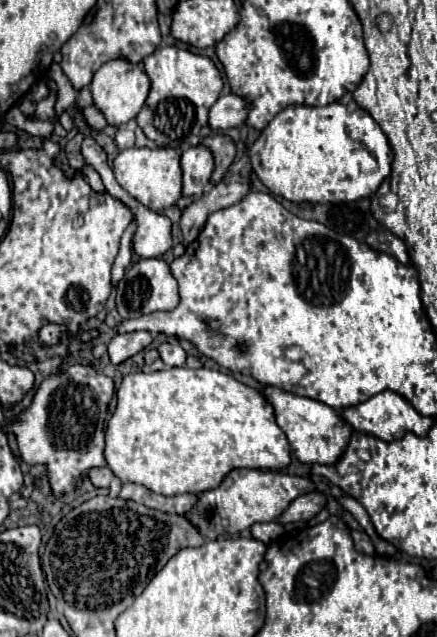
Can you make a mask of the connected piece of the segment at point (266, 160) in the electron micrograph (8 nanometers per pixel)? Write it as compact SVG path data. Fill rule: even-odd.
M329 103L325 107L291 105L283 109L261 131L259 139L251 147L249 159L255 175L271 193L281 195L287 201L295 201L295 203L331 203L331 201L355 201L357 197L367 197L375 193L379 183L391 173L393 153L381 127L367 111L363 109L349 111L341 103ZM361 151L371 153L369 155L371 159L361 163L361 159L357 157L357 153Z

